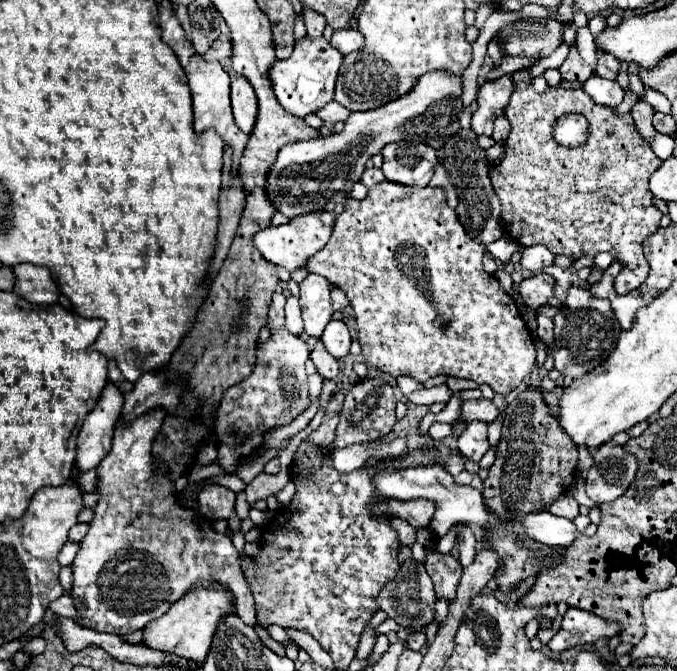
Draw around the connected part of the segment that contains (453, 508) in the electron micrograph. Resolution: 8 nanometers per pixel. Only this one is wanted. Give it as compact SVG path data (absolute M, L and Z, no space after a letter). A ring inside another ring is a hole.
M417 466L417 468L405 468L405 470L385 470L379 472L373 480L377 492L381 492L383 496L393 496L399 500L413 500L413 498L427 498L433 500L437 504L437 512L435 512L435 522L431 522L433 534L435 538L443 538L453 524L457 522L465 522L465 524L497 524L499 520L485 510L483 506L483 496L479 490L471 488L471 486L457 486L455 478L441 466Z

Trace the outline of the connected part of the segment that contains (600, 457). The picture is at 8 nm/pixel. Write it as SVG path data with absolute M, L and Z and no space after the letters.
M607 442L597 448L593 460L595 462L585 480L587 496L595 504L617 500L635 478L637 458L625 452L623 446Z

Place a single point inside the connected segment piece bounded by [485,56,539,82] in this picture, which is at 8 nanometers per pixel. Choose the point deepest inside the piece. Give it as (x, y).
(510, 64)

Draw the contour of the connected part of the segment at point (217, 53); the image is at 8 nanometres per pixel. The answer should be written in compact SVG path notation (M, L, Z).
M221 36L205 54L205 60L223 60L227 56L231 56L231 40L227 36Z

